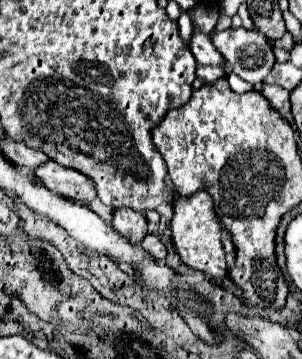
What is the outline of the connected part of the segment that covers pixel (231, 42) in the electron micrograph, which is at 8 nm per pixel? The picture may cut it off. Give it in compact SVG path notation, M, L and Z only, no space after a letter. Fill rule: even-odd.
M227 28L213 34L211 40L231 72L251 84L259 84L275 62L273 48L257 30Z

